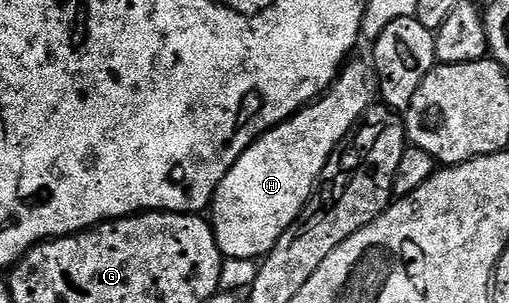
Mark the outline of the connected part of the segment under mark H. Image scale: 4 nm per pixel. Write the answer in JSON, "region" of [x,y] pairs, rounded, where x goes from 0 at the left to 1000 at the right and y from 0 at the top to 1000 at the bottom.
{"region":[[[695,201],[676,211],[658,261],[658,277],[625,333],[613,333],[585,373],[578,373],[570,393],[538,413],[527,439],[499,465],[477,502],[473,525],[458,538],[442,591],[434,591],[434,604],[422,620],[422,657],[415,667],[411,726],[415,752],[422,759],[426,815],[440,851],[499,861],[523,848],[552,789],[552,776],[560,776],[564,752],[585,723],[595,686],[613,660],[642,528],[688,446],[697,409],[713,386],[713,370],[733,343],[731,244],[725,228],[721,244],[721,228],[709,205]]]}

